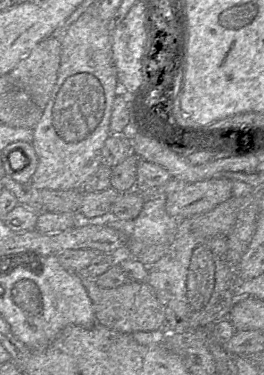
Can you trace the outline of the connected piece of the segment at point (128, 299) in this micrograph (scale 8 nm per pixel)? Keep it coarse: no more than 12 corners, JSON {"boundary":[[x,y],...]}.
{"boundary":[[80,278],[97,324],[124,334],[166,330],[146,282],[103,289]]}

